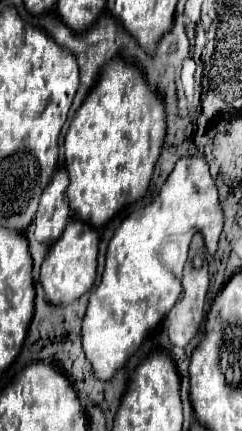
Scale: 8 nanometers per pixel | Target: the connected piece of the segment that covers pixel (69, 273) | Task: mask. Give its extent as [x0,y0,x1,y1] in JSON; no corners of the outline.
[40,220,98,306]

